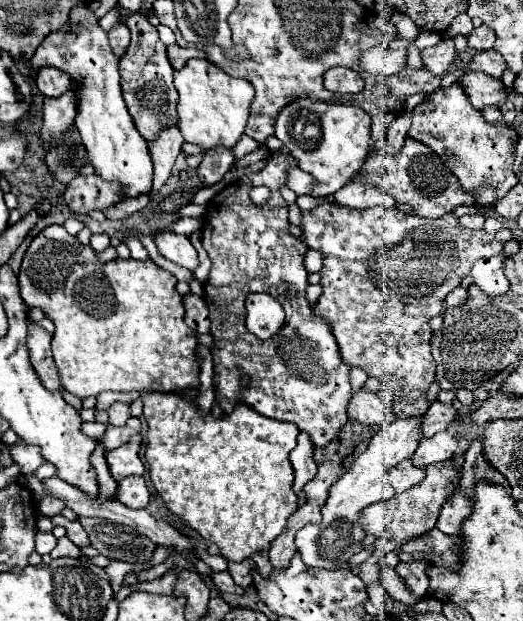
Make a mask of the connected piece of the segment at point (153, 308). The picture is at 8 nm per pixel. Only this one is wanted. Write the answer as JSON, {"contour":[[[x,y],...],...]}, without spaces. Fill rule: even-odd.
{"contour":[[[63,225],[45,227],[29,245],[19,267],[21,299],[27,307],[39,307],[53,321],[53,359],[65,391],[79,399],[101,391],[179,393],[199,387],[199,361],[195,357],[195,333],[183,321],[183,297],[175,291],[177,279],[151,259],[117,259],[103,263],[97,253],[69,235]]]}

